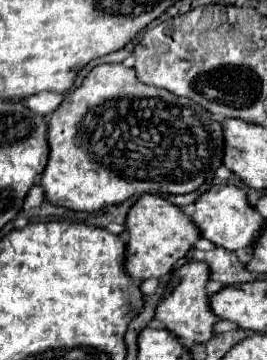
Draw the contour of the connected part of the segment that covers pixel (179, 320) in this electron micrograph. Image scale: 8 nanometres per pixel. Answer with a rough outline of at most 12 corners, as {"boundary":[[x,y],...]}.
{"boundary":[[178,267],[156,319],[184,343],[206,343],[218,317],[210,267]]}

